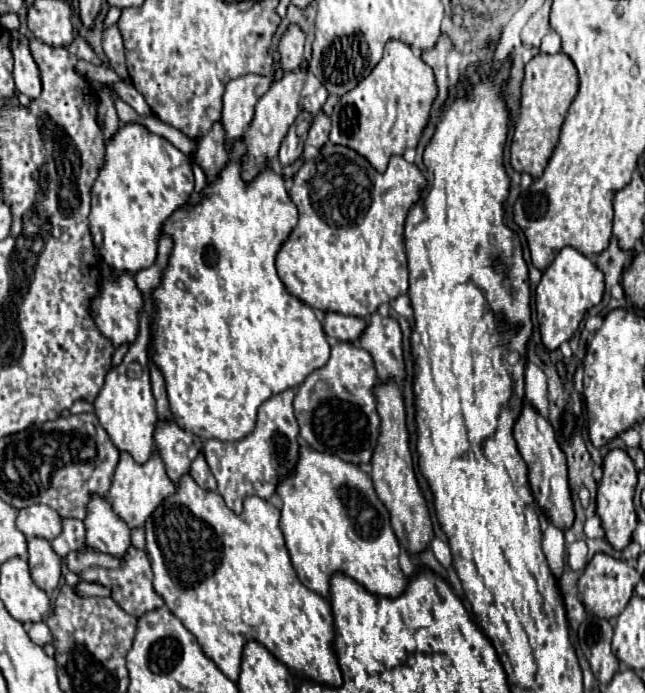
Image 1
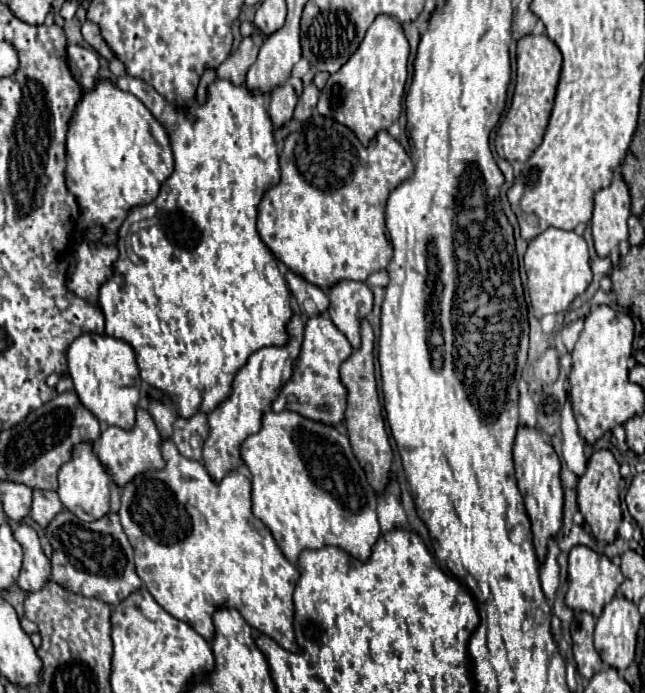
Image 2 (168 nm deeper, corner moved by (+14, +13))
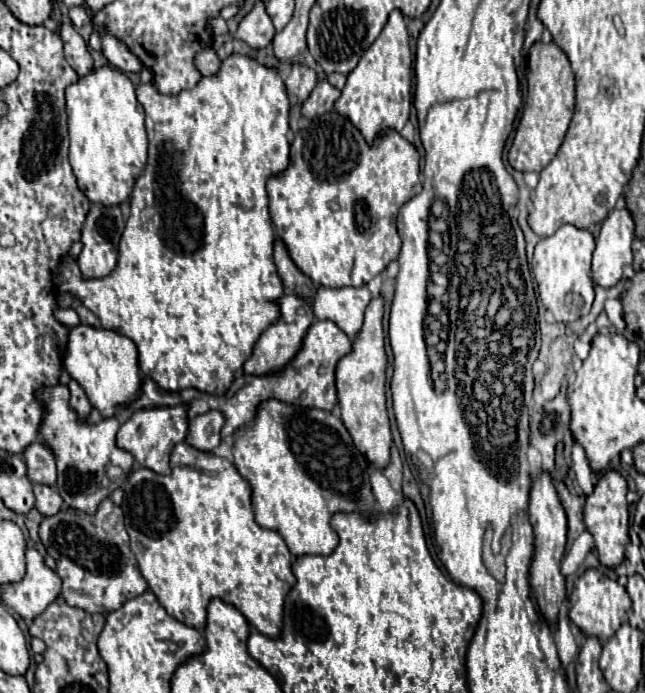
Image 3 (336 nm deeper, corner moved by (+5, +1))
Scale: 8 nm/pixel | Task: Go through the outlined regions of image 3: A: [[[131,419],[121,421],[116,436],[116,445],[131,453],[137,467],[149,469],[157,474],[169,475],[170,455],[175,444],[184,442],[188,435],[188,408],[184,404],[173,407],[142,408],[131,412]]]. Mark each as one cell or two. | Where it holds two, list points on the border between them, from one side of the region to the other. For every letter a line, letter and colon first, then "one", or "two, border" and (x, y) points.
A: one

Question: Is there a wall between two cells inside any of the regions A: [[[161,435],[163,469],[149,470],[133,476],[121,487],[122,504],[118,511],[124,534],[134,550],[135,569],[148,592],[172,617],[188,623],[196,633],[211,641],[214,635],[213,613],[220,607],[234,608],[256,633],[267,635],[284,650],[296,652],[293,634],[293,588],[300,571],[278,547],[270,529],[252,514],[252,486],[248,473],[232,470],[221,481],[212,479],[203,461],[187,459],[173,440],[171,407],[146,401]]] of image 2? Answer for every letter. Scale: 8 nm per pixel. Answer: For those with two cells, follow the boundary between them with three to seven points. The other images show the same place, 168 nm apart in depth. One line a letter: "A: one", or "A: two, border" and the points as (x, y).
A: one

